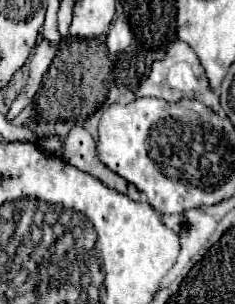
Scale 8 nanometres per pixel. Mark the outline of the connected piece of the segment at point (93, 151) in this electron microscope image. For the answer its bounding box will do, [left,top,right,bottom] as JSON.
[63,126,139,200]

